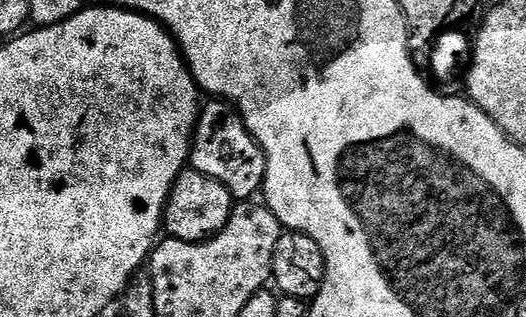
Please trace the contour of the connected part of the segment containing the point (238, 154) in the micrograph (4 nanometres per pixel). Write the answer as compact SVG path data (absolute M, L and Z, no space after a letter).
M218 98L207 103L200 107L195 133L191 136L190 167L209 178L217 178L217 182L229 189L236 201L250 201L260 195L267 176L267 156L230 103Z

